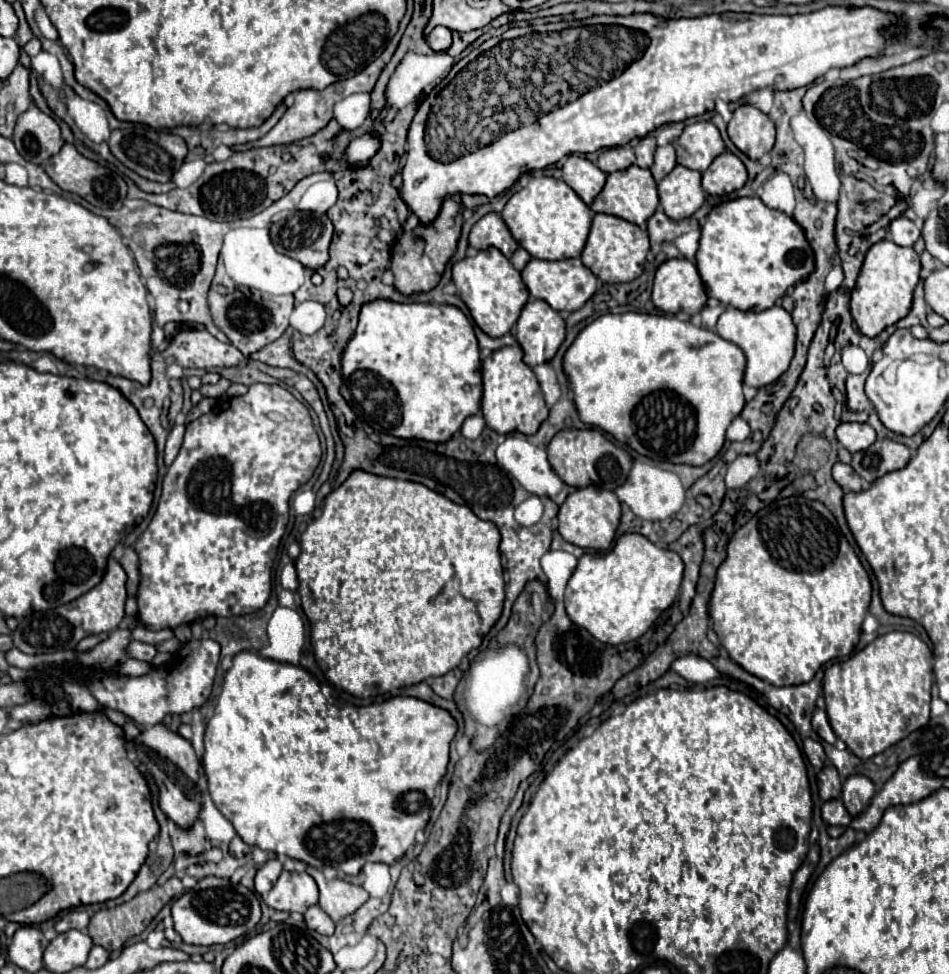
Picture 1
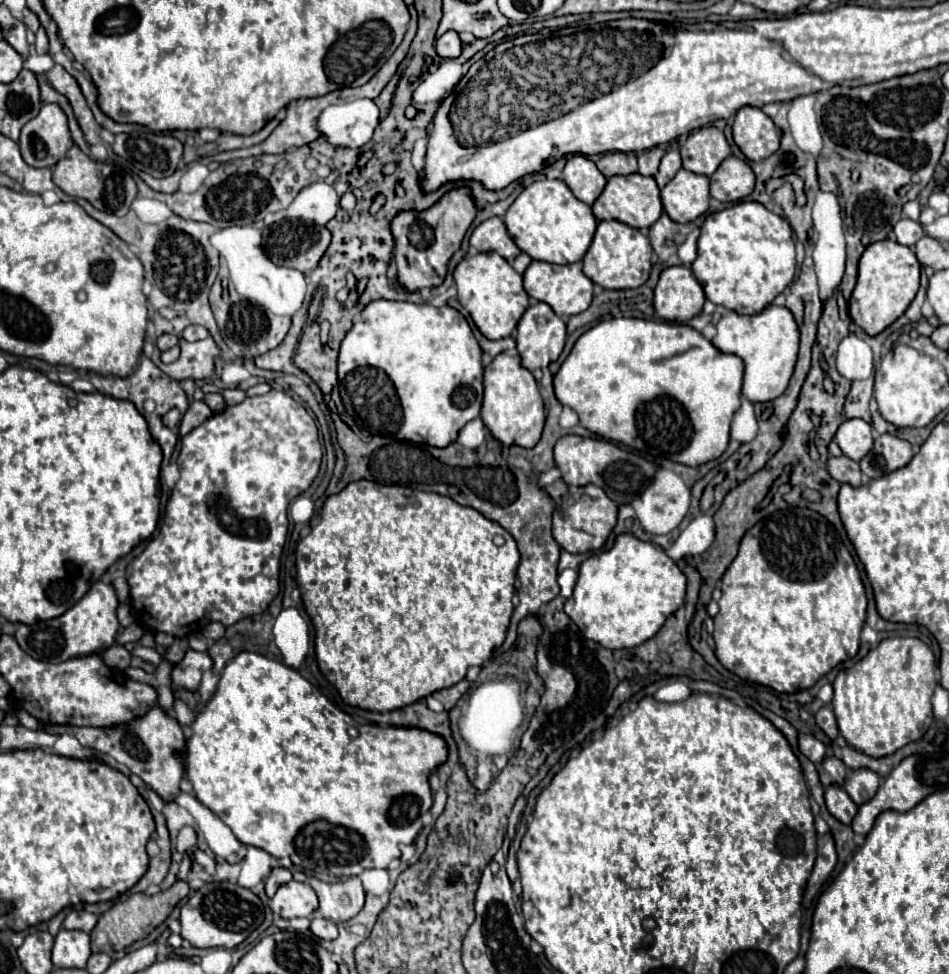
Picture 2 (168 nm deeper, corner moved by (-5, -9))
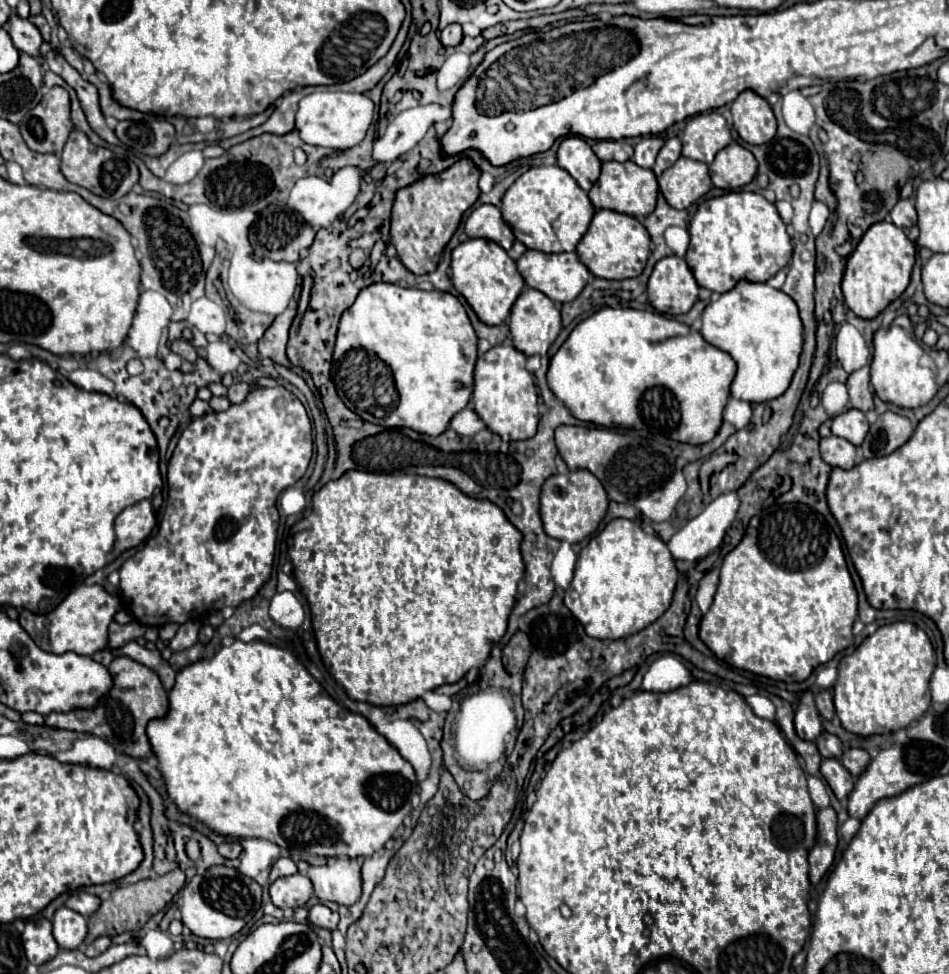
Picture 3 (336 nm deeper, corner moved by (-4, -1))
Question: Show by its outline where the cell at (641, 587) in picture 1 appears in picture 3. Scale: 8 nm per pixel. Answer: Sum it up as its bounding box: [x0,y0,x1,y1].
[564,518,678,640]

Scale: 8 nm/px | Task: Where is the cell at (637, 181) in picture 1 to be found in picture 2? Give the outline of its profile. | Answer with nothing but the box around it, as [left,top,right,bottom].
[591,172,663,230]

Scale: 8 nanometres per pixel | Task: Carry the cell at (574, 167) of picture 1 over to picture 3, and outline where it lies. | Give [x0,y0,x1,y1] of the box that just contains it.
[558,136,602,192]

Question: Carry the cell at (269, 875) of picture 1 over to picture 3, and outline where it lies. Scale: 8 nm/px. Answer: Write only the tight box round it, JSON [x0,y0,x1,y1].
[270,858,298,882]

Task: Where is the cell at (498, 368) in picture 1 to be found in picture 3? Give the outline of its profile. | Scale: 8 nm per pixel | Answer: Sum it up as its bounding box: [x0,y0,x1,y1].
[472,344,540,440]

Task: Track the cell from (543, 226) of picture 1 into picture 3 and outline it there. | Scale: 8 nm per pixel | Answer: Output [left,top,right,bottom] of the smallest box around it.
[502,166,596,254]

